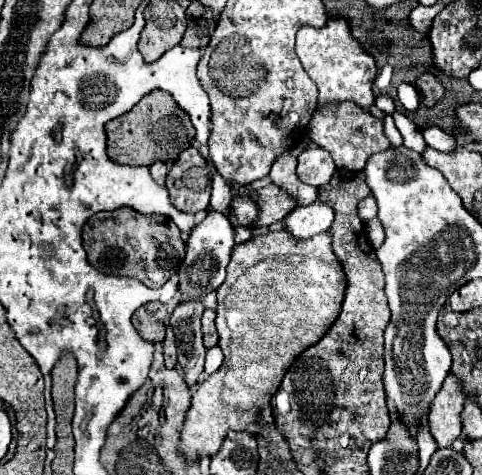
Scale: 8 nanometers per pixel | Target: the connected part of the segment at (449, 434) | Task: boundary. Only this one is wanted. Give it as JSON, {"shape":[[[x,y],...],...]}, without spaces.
{"shape":[[[448,374],[442,390],[434,396],[428,412],[430,432],[438,448],[448,448],[462,434],[460,412],[466,402],[466,392],[462,390],[462,380],[456,374]]]}

